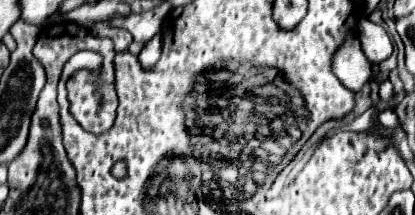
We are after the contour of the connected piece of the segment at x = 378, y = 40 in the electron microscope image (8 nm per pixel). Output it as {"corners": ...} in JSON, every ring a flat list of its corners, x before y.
{"corners":[[364,21,360,23,360,39,362,39,362,47,370,63,382,63,384,59,392,55,392,43,384,27]]}

